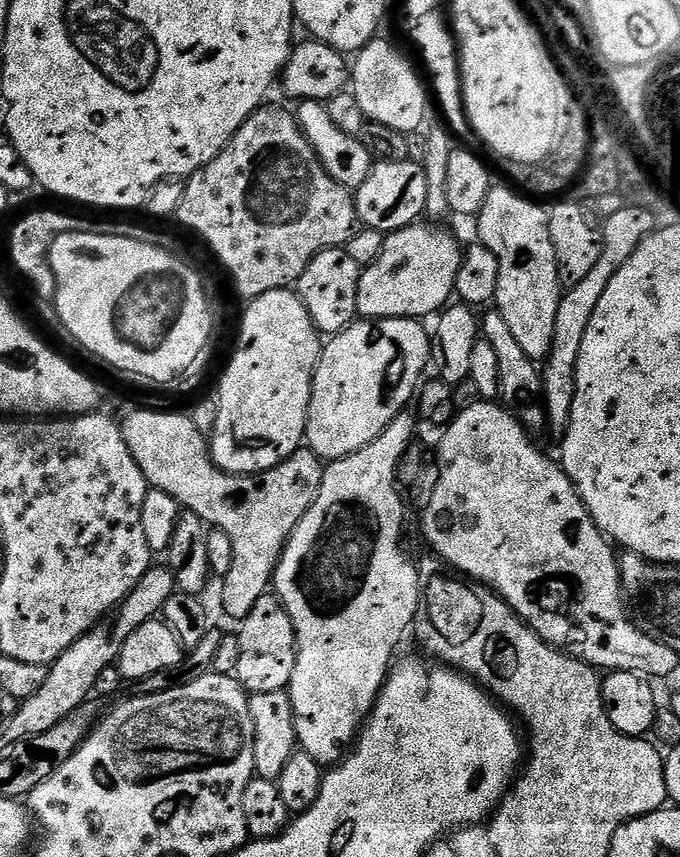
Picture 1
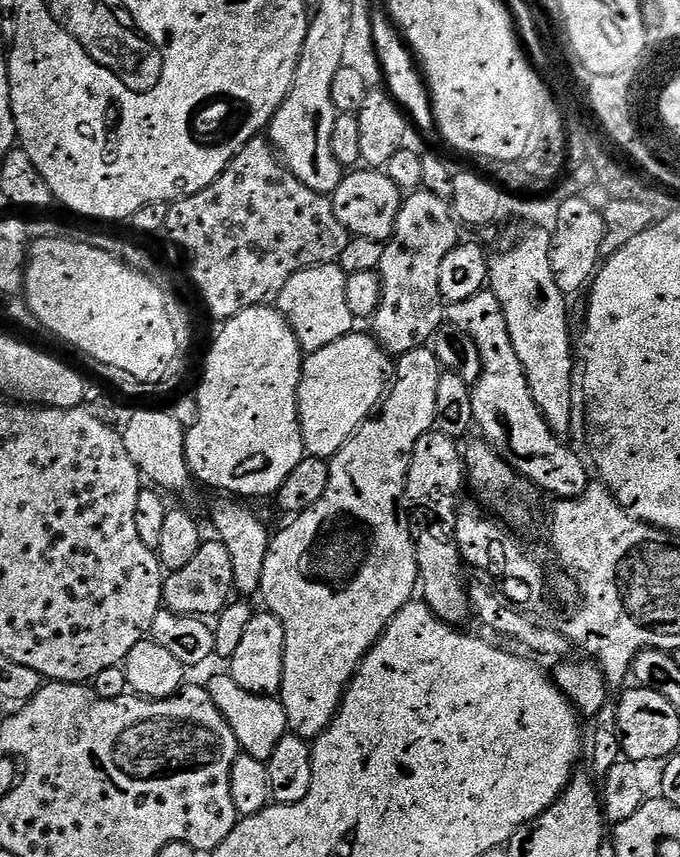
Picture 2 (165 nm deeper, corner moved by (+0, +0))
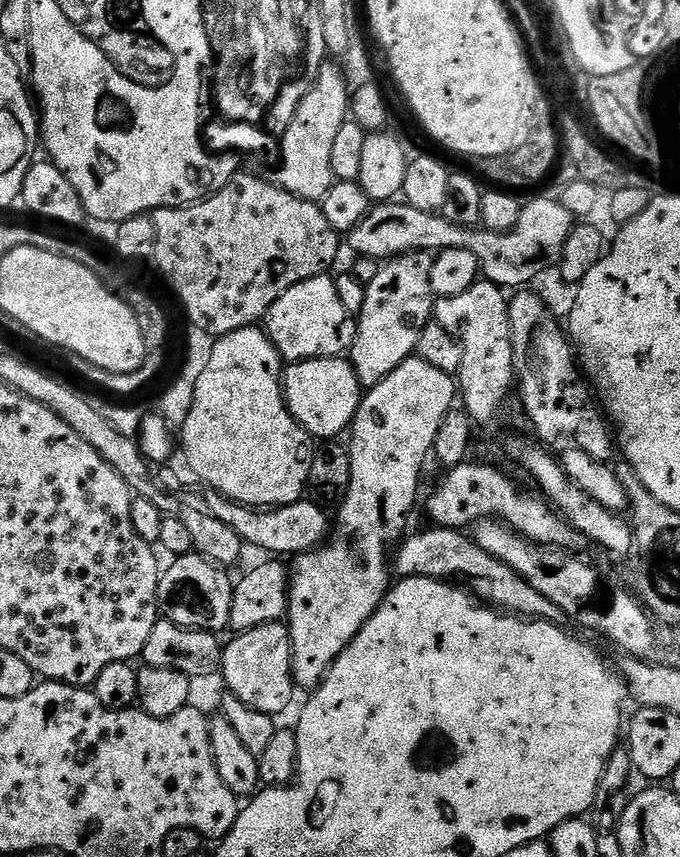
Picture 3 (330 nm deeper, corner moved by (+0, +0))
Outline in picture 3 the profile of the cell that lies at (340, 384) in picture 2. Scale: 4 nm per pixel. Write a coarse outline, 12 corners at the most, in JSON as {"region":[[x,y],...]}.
{"region":[[347,359],[283,369],[292,417],[317,441],[349,431],[362,385]]}

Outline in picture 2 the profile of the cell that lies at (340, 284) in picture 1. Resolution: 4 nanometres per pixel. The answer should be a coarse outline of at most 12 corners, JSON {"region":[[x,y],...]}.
{"region":[[339,263],[298,270],[275,307],[305,353],[353,332]]}

